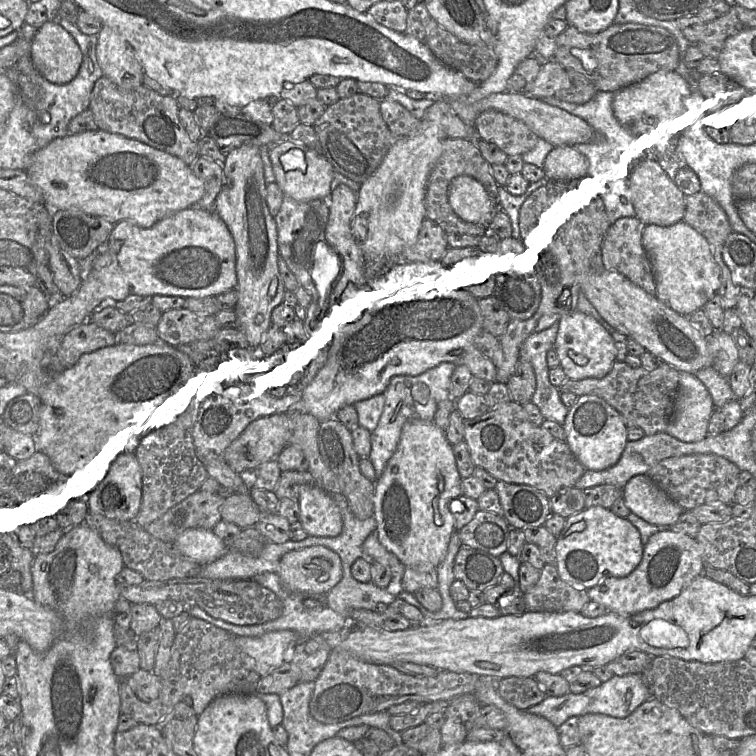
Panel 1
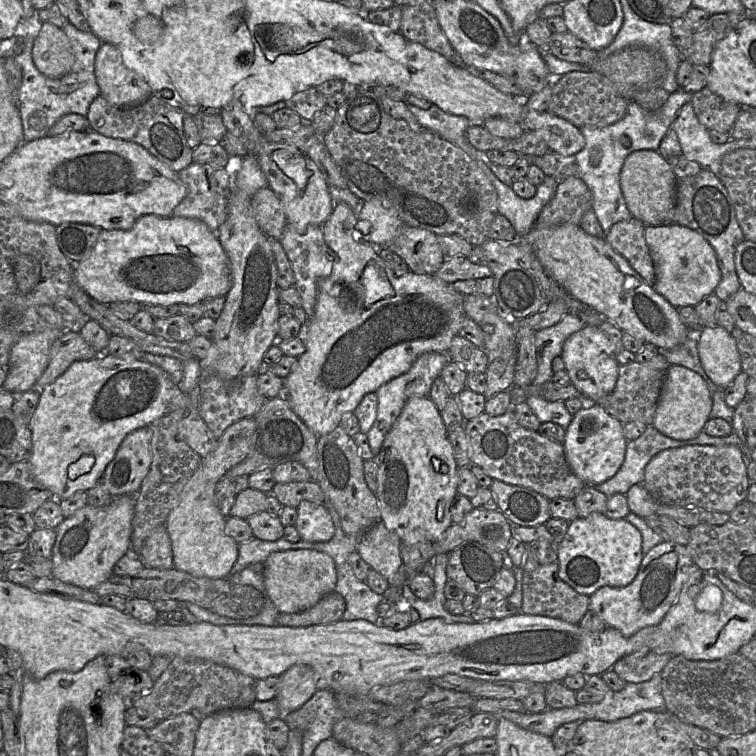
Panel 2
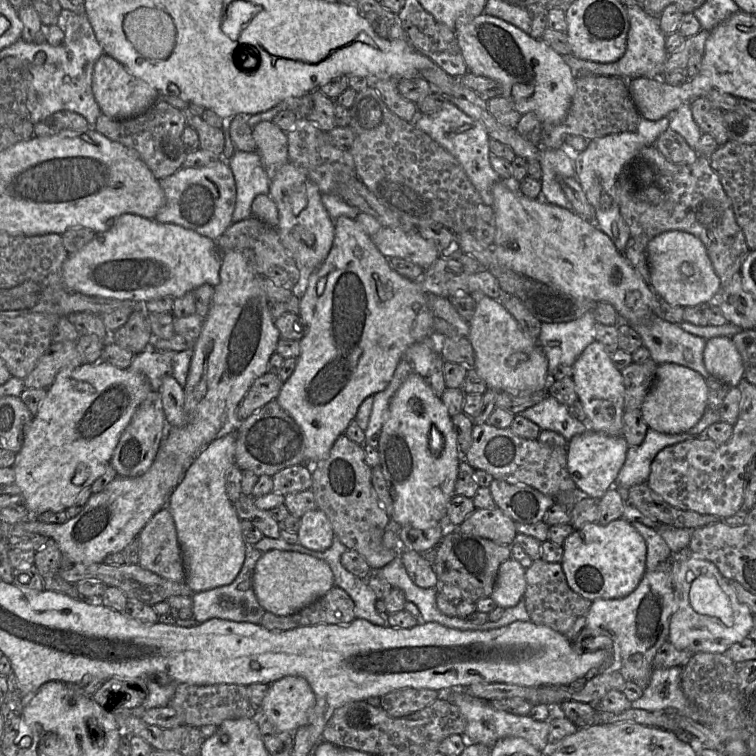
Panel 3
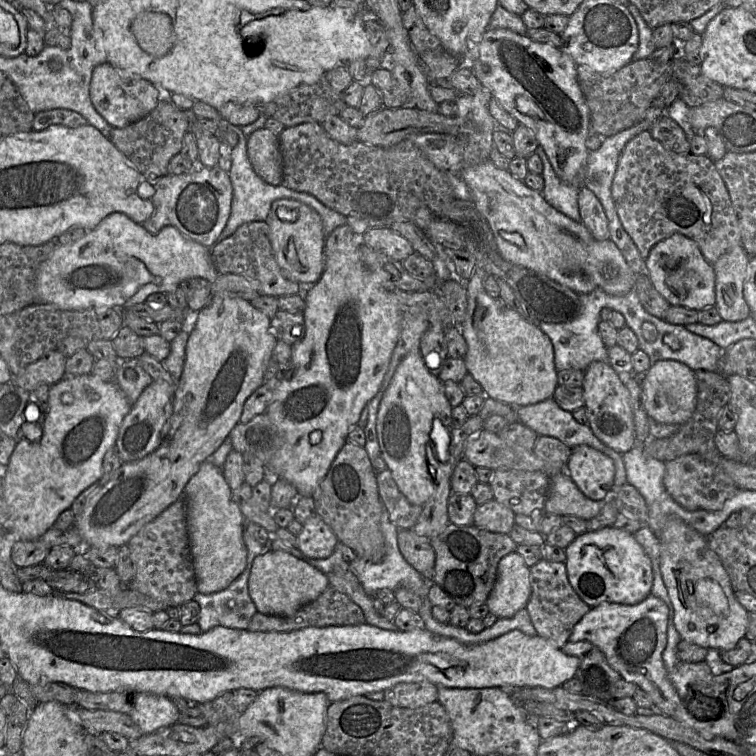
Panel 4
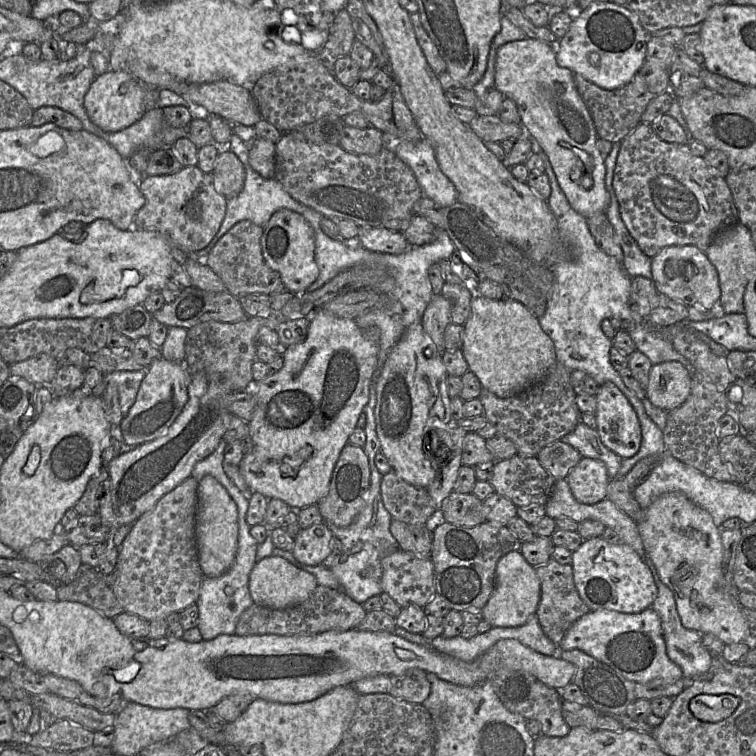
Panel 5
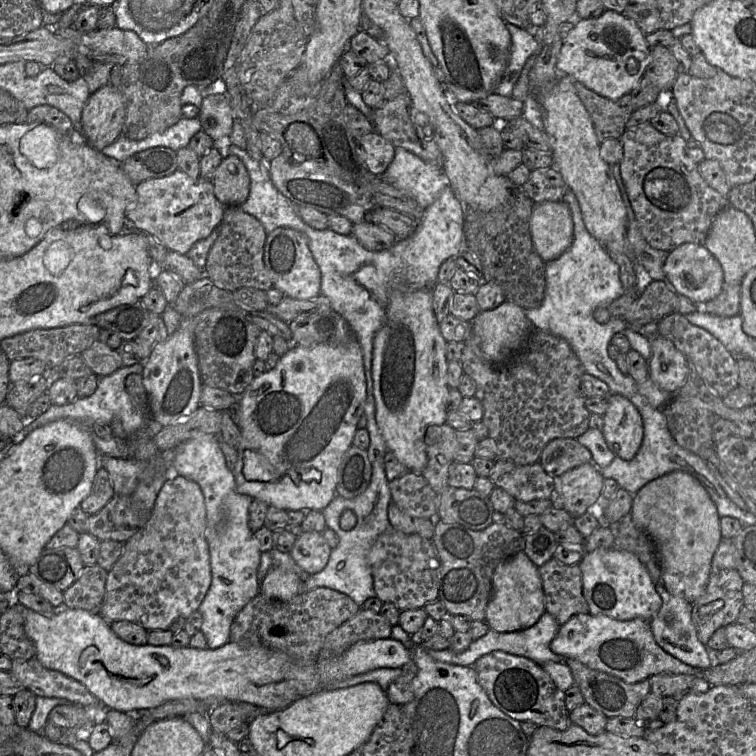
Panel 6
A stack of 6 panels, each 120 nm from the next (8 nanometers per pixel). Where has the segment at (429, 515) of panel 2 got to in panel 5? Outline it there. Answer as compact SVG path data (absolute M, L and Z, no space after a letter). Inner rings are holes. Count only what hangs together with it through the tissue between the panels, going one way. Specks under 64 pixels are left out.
M422 323L409 326L389 353L376 382L374 410L381 450L398 477L407 483L428 488L436 471L424 453L424 439L433 429L453 426L451 399L447 390L447 371Z

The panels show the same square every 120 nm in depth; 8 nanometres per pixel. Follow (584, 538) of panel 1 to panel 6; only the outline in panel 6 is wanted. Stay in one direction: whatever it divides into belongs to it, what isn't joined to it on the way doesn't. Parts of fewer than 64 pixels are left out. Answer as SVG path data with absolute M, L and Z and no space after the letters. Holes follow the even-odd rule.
M599 548L583 554L579 567L582 574L583 595L588 603L590 614L606 615L621 621L637 618L650 621L659 612L662 598L658 594L646 566L634 554L614 548Z

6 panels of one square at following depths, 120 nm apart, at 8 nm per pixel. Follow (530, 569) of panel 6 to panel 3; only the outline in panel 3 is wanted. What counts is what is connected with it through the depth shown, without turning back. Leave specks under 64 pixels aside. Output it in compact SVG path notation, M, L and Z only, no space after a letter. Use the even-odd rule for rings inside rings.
M509 558L498 570L498 575L490 597L497 606L504 609L513 607L524 597L526 590L524 568L517 560Z

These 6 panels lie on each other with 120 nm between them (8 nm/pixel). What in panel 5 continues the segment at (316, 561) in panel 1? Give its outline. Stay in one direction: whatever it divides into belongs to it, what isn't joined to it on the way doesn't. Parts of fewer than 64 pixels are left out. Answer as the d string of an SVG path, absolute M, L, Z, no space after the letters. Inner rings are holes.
M275 555L257 561L249 575L249 591L253 602L272 609L286 609L303 603L317 586L314 575Z

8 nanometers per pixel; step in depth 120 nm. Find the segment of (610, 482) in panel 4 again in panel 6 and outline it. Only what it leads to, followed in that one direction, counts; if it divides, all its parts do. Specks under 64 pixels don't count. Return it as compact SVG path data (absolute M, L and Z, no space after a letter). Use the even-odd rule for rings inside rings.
M592 462L573 468L554 477L556 493L563 502L563 509L574 519L587 513L587 509L601 501L604 477Z

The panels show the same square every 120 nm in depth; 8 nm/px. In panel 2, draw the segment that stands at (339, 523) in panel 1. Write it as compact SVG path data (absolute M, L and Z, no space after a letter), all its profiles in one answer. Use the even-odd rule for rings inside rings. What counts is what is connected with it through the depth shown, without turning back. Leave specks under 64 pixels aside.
M303 500L297 507L295 527L301 540L307 542L327 542L335 533L328 509L323 504Z

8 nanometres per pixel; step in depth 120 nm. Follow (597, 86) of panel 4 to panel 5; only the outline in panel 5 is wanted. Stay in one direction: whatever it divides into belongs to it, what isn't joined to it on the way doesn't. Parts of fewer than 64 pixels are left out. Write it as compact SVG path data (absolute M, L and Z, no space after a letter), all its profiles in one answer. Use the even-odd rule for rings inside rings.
M639 72L628 84L614 90L602 89L580 74L574 74L574 82L593 119L598 138L612 143L621 142L641 123L643 112L648 103L655 97L649 91L645 79Z

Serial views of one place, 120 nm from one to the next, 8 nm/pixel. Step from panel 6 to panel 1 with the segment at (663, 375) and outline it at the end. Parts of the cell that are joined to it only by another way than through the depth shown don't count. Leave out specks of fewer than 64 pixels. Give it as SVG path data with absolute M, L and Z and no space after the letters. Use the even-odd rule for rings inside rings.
M679 372L674 410L665 432L683 442L700 441L708 435L709 419L714 410L712 397L701 380L692 373Z

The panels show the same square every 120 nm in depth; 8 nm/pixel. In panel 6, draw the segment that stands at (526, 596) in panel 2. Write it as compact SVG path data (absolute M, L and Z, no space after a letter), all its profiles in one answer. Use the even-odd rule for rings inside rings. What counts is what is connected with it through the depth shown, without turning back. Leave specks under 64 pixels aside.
M551 558L539 567L545 596L545 609L559 625L577 614L588 614L589 606L583 595L579 564L563 565Z

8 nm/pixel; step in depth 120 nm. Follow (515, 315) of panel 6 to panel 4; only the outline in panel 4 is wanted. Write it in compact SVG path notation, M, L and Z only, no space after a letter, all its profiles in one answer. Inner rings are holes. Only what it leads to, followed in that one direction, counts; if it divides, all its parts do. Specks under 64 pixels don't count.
M476 266L472 276L465 282L468 306L460 330L467 343L467 352L463 359L468 373L482 386L485 397L512 406L535 404L553 397L558 380L551 339L538 325L521 316L499 297L491 298L484 289L484 280L487 275L482 267Z

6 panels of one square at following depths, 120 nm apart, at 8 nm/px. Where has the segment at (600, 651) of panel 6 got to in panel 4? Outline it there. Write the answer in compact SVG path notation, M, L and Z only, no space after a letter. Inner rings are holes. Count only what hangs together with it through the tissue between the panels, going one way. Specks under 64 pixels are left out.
M650 594L642 602L635 605L618 603L601 603L587 612L575 625L569 637L570 642L589 641L599 648L605 655L608 663L614 668L624 680L638 685L648 693L653 704L666 716L674 714L676 708L682 703L674 685L669 679L662 654L667 645L669 608L666 603Z

